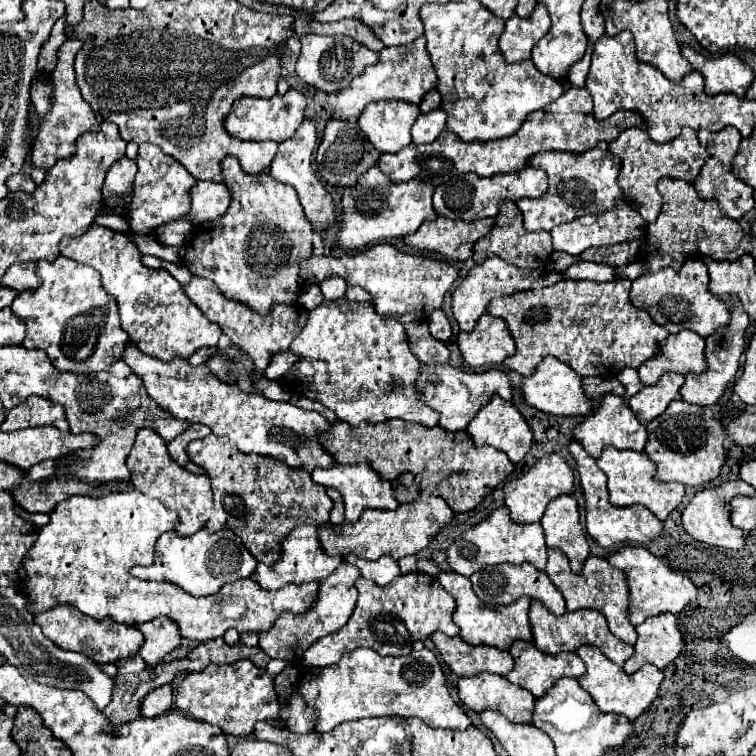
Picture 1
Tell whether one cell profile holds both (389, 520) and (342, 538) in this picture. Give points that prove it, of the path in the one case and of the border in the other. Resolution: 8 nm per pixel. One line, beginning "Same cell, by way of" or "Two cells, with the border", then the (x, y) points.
Same cell, by way of (355, 539)

